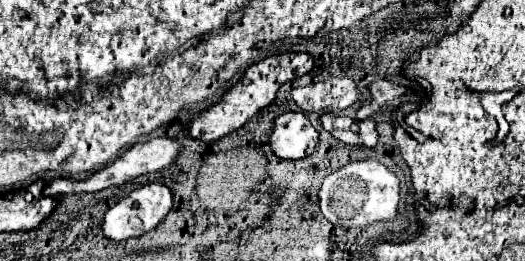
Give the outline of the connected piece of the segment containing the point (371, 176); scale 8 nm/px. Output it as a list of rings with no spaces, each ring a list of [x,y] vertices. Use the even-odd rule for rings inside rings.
[[[358,160],[344,164],[342,168],[328,174],[318,190],[320,212],[328,222],[338,224],[342,228],[364,226],[372,222],[386,222],[396,218],[400,202],[400,182],[394,172],[390,172],[378,160]],[[336,198],[336,200],[334,200]]]

